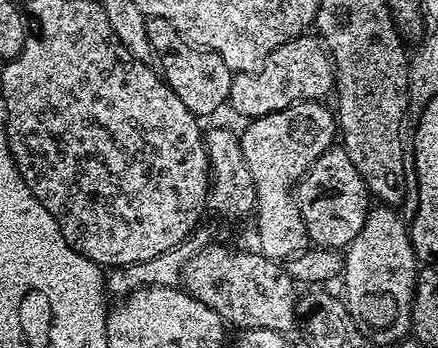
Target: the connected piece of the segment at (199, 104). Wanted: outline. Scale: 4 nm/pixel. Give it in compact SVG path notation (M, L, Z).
M149 17L146 21L146 33L150 37L155 62L160 62L159 74L178 97L178 101L182 101L182 105L190 109L192 115L207 117L214 113L214 109L227 104L234 73L228 68L226 61L218 57L218 53L193 47L178 33L178 29L174 29L174 25L170 25L170 21L162 17Z

